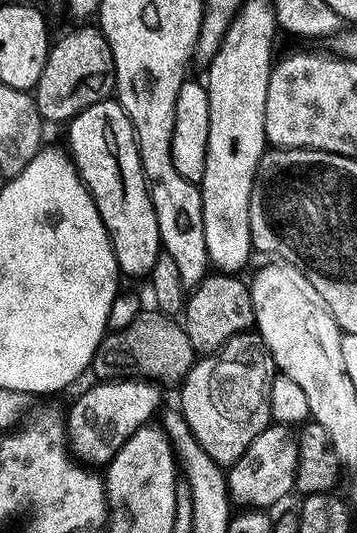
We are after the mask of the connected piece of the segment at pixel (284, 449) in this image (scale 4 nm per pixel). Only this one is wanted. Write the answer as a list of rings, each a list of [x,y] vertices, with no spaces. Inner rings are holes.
[[[270,423],[261,434],[247,447],[237,462],[228,466],[229,492],[232,500],[241,507],[252,507],[257,511],[269,511],[272,505],[277,505],[293,489],[293,484],[299,481],[297,476],[297,443],[294,430],[288,425]]]

